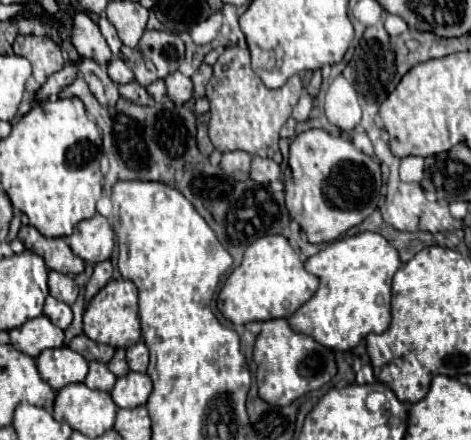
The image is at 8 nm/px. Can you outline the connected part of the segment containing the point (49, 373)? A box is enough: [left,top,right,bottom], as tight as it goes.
[36,347,88,391]

